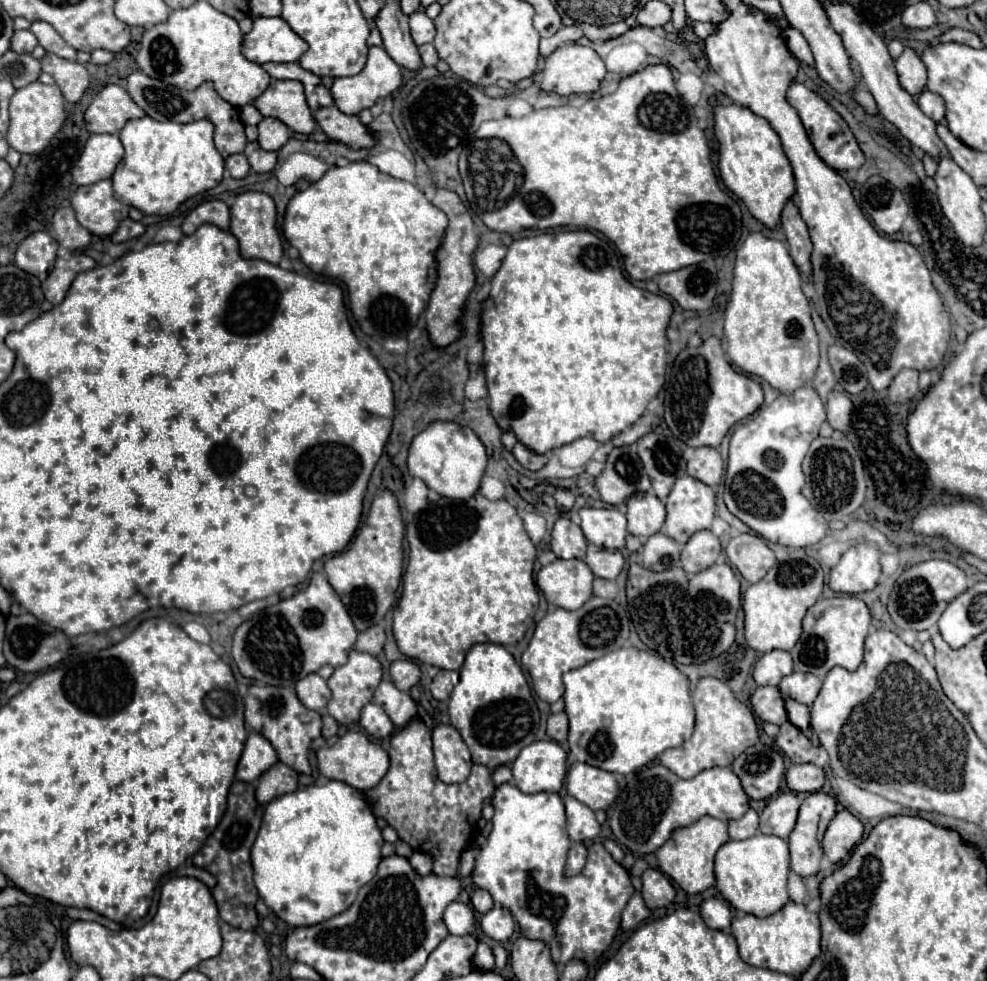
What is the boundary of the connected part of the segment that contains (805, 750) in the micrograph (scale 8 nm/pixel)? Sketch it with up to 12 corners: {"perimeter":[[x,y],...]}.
{"perimeter":[[792,722],[780,726],[776,746],[794,762],[814,762],[818,746]]}

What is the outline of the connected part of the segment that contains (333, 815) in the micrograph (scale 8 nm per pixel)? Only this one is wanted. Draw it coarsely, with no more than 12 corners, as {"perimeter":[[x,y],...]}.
{"perimeter":[[328,780],[266,806],[250,850],[290,926],[344,912],[384,840]]}

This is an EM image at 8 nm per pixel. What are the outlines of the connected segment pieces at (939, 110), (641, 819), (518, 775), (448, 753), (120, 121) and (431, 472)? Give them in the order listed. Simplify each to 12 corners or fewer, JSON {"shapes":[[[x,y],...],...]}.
{"shapes":[[[930,90],[918,96],[918,106],[934,122],[946,116],[946,104]],[[662,764],[626,776],[610,810],[620,844],[656,852],[700,816],[750,798],[732,768],[682,780]],[[536,740],[512,762],[526,792],[560,792],[566,752]],[[438,724],[432,732],[438,778],[464,782],[470,750],[458,730]],[[104,86],[84,114],[92,134],[146,116],[122,86]],[[456,422],[414,436],[408,472],[440,496],[472,498],[480,438]]]}

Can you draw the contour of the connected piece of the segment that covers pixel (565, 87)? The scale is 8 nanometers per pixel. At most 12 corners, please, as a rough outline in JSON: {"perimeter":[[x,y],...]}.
{"perimeter":[[566,44],[546,58],[540,88],[560,96],[596,92],[604,60]]}

